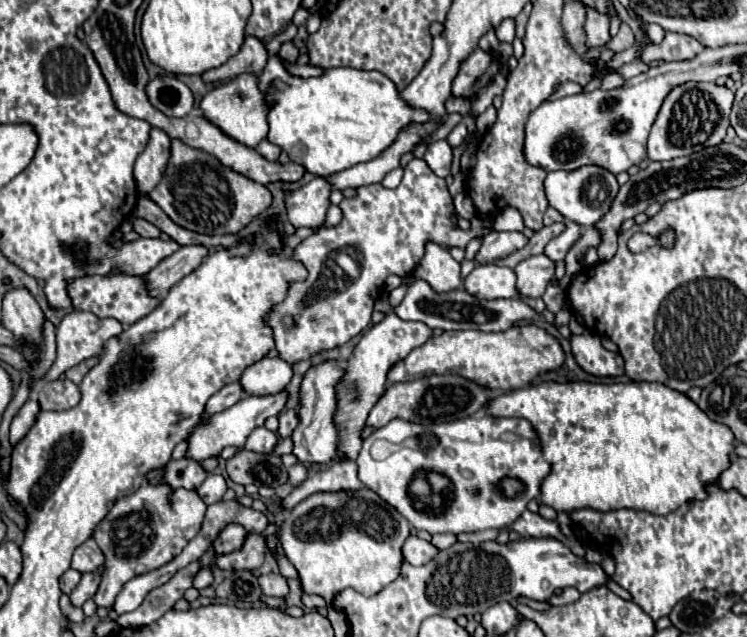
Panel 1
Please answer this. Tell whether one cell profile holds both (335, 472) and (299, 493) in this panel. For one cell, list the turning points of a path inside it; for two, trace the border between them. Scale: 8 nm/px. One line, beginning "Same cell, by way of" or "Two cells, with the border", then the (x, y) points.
Same cell, by way of (327, 480)

